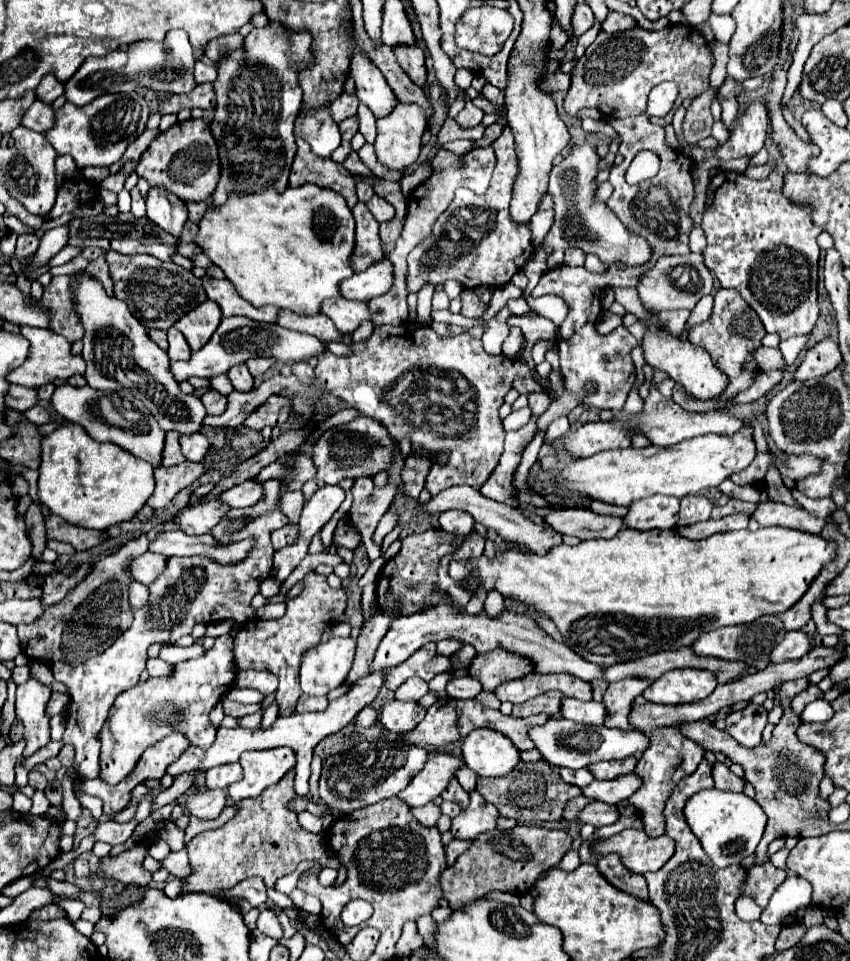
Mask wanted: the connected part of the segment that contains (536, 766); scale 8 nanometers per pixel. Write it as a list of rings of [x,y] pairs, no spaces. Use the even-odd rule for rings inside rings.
[[[541,758],[537,762],[519,762],[519,766],[515,766],[515,770],[503,778],[477,778],[477,792],[489,804],[493,804],[501,816],[531,826],[539,822],[561,820],[567,800],[579,796],[581,788],[563,782],[559,776],[559,768]]]

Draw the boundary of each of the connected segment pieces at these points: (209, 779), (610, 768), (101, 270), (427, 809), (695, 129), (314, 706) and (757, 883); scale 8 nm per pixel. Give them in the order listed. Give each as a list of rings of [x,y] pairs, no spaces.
[[[239,762],[223,764],[223,766],[217,766],[205,772],[205,786],[207,788],[227,788],[233,782],[239,782],[241,776],[243,776],[243,770]]]
[[[633,756],[625,758],[625,760],[613,760],[613,762],[595,762],[589,768],[589,772],[597,778],[597,780],[613,780],[619,778],[621,774],[629,774],[635,770],[637,760]]]
[[[99,256],[97,260],[89,262],[87,274],[91,274],[93,278],[97,278],[97,280],[105,286],[105,292],[107,292],[107,294],[113,294],[113,280],[111,280],[111,276],[109,276],[109,266],[107,266],[105,256]]]
[[[429,802],[429,804],[421,806],[421,808],[411,808],[411,814],[413,814],[413,818],[415,818],[417,822],[421,822],[423,826],[435,826],[441,810],[439,810],[439,806],[435,806],[433,802]]]
[[[709,88],[701,96],[693,100],[693,104],[687,108],[685,120],[683,120],[683,140],[689,144],[697,144],[699,140],[711,136],[711,126],[713,126],[713,116],[709,110],[711,100],[715,98],[713,90]]]
[[[301,696],[299,698],[299,702],[297,702],[297,714],[301,714],[301,712],[321,712],[321,710],[325,710],[327,708],[327,704],[329,704],[329,700],[327,700],[327,696]]]
[[[763,864],[763,866],[753,866],[747,872],[747,882],[743,884],[743,894],[753,894],[757,904],[765,908],[769,904],[769,898],[773,892],[779,888],[779,884],[787,878],[785,870],[775,868],[773,864]]]

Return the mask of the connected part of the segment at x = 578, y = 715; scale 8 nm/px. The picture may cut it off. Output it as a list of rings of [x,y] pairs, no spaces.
[[[563,698],[559,714],[563,718],[569,718],[569,720],[577,722],[577,724],[599,726],[599,724],[603,724],[603,720],[607,716],[607,710],[601,702],[595,702],[595,700],[583,702],[583,700],[575,700],[575,698]]]

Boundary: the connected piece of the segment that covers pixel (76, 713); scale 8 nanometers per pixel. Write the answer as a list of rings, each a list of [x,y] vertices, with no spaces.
[[[267,480],[263,484],[263,502],[257,502],[249,508],[249,516],[253,516],[249,526],[245,526],[241,532],[229,532],[228,527],[223,526],[211,530],[211,536],[224,546],[243,538],[255,538],[255,546],[243,562],[237,562],[235,566],[219,566],[219,562],[211,562],[203,556],[171,556],[163,574],[159,574],[159,578],[149,586],[149,602],[143,608],[131,608],[133,624],[119,636],[119,640],[115,640],[103,654],[99,654],[99,658],[91,658],[91,662],[85,662],[83,666],[67,666],[65,662],[51,664],[55,680],[67,684],[71,694],[63,742],[75,746],[73,770],[77,776],[99,776],[99,730],[103,728],[115,698],[139,682],[147,662],[147,648],[153,642],[173,642],[175,638],[179,640],[181,636],[191,634],[197,622],[213,624],[233,618],[235,622],[243,624],[255,618],[251,600],[259,592],[259,584],[271,576],[271,558],[275,554],[275,548],[269,540],[271,530],[277,530],[289,522],[287,516],[277,508],[277,496],[279,480]]]

